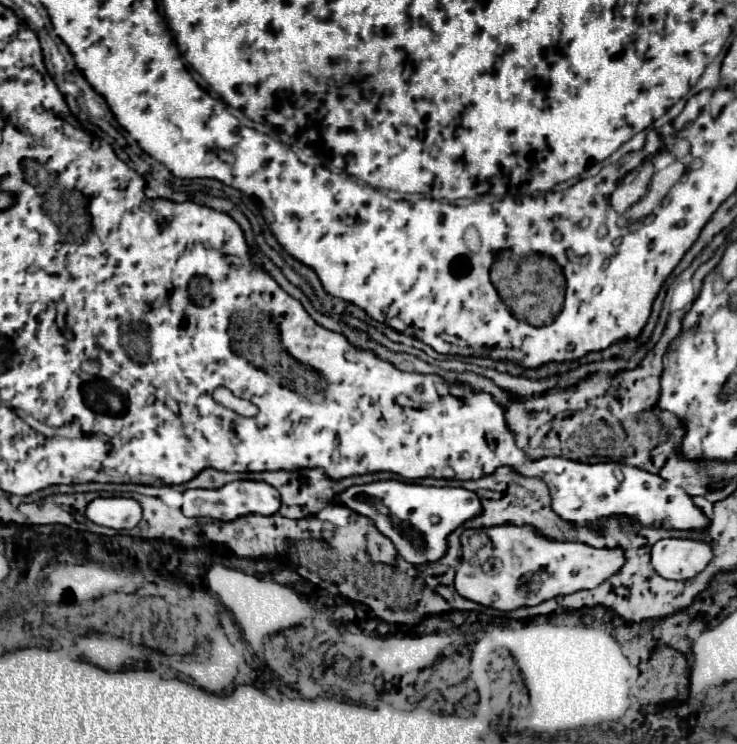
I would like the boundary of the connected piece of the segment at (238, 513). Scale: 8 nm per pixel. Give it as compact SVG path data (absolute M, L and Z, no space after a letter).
M238 480L218 488L218 494L198 494L186 496L182 512L188 518L214 518L220 522L232 522L234 518L242 518L246 514L260 514L270 516L276 514L280 508L280 494L266 482L252 482L252 480Z

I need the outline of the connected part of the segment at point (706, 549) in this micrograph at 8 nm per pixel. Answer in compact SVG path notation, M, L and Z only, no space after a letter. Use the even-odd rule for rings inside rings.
M666 538L652 546L656 572L670 580L690 580L712 560L712 548L698 540Z

